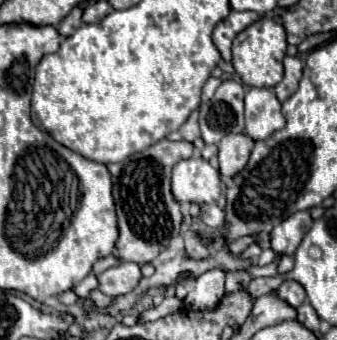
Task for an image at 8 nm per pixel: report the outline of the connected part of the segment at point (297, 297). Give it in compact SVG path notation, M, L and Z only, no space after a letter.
M283 281L277 289L277 295L287 301L291 307L299 307L305 301L305 289L297 281Z

